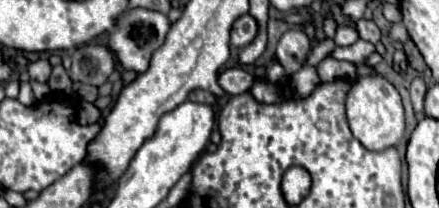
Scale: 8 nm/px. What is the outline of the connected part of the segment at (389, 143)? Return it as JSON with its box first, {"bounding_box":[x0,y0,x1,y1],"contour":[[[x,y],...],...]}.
{"bounding_box":[347,75,405,151],"contour":[[[381,75],[357,79],[347,95],[347,119],[353,135],[369,151],[383,151],[387,147],[397,147],[405,133],[403,103],[397,89]]]}

